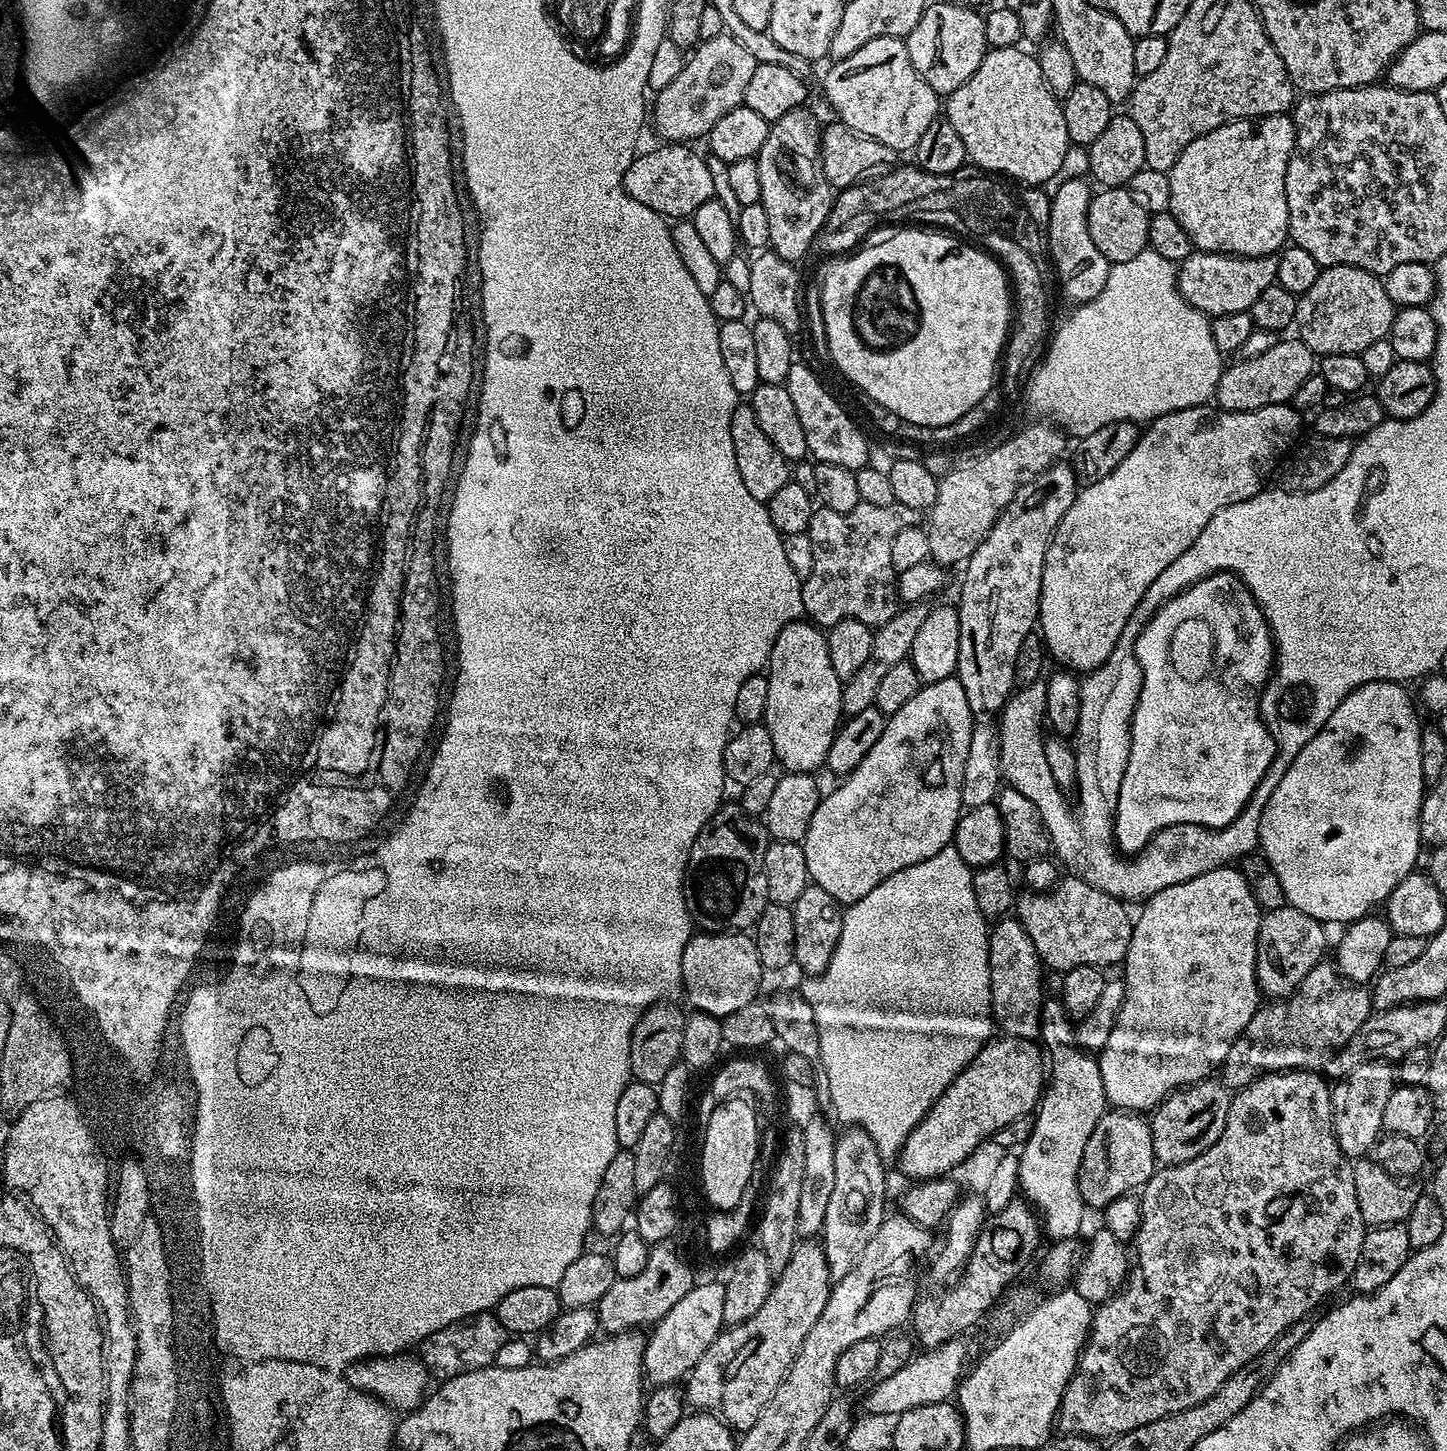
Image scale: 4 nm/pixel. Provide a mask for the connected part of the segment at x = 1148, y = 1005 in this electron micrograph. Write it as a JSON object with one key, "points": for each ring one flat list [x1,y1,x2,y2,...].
{"points":[[1236,866,1216,868,1198,877,1190,878,1189,881,1169,886,1166,890,1161,890,1150,897,1141,908,1144,909,1141,910,1140,917,1138,915,1135,917,1130,946,1124,955,1122,965,1124,971,1122,1010,1118,1014,1114,1030,1110,1030,1110,1038,1106,1038,1106,1046,1098,1053,1098,1059,1102,1070,1102,1086,1106,1090,1109,1105,1116,1110,1135,1110,1144,1114,1155,1109,1157,1104,1161,1104,1176,1089,1187,1088,1190,1084,1209,1079,1215,1073,1212,1071,1215,1068,1217,1071,1223,1065,1226,1054,1230,1054,1230,1046,1234,1046,1242,1030,1246,1030,1250,1018,1256,1013,1257,1008,1261,1007,1262,993,1260,984,1256,980,1256,943,1262,909,1250,890,1247,876]]}

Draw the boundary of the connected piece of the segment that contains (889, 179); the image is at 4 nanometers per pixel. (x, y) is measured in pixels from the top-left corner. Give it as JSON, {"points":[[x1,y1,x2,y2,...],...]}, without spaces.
{"points":[[914,162,902,164,895,165,892,169,881,174,867,177,863,181,841,189,833,197,830,214,827,216,822,229,823,233,833,233,835,230,847,228,864,214,889,215,890,212,913,200,952,188,956,182,960,182,964,177,961,171,950,175,930,174,929,171,922,170]]}

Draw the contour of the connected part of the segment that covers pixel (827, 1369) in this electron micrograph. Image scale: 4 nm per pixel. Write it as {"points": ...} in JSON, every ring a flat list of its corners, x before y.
{"points":[[903,1214,889,1215,881,1222,877,1233,868,1242,866,1250,862,1251,856,1265,845,1277,833,1283,832,1293,826,1302,826,1310,822,1310,814,1330,806,1334,802,1350,796,1355,796,1360,781,1382,784,1388,788,1388,788,1392,780,1392,780,1396,774,1393,776,1400,808,1400,808,1408,816,1408,816,1404,820,1404,820,1408,827,1408,837,1391,835,1370,842,1350,846,1350,846,1346,854,1346,854,1342,859,1340,870,1340,895,1333,897,1331,895,1328,899,1324,909,1323,912,1309,918,1300,916,1283,920,1280,920,1263,924,1259,924,1263,929,1259,934,1248,932,1236,933,1233,929,1229,915,1224,910,1217]]}

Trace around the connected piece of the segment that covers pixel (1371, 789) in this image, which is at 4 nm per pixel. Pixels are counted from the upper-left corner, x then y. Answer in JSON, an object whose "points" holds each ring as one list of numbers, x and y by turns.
{"points":[[1368,680,1368,681,1367,681,1367,682,1365,682,1365,683,1364,683,1364,684,1359,684,1359,686,1357,686,1357,688,1354,688,1354,689,1353,689,1353,690,1352,690,1352,692,1351,692,1351,693,1350,693,1350,694,1346,694,1346,695,1345,695,1345,696,1344,696,1344,697,1343,697,1343,698,1342,698,1342,702,1338,702,1338,710,1334,710,1334,714,1330,714,1330,718,1326,718,1326,726,1322,726,1322,730,1321,730,1321,731,1320,731,1320,732,1319,732,1319,733,1318,733,1318,734,1314,734,1314,738,1310,738,1310,742,1306,742,1306,746,1302,746,1302,750,1298,750,1298,758,1294,758,1294,762,1290,762,1290,770,1286,770,1286,774,1282,774,1282,782,1278,782,1278,786,1274,786,1274,794,1270,794,1270,802,1266,802,1266,810,1262,810,1262,826,1261,826,1261,827,1260,827,1260,842,1259,842,1259,845,1258,845,1258,848,1259,848,1259,851,1260,851,1260,852,1261,852,1261,853,1262,853,1262,855,1264,855,1264,856,1265,856,1265,858,1266,858,1266,859,1268,859,1268,861,1269,861,1269,862,1270,862,1270,866,1271,866,1271,867,1272,867,1272,869,1273,869,1273,870,1274,870,1274,874,1278,874,1278,882,1282,882,1282,890,1283,890,1283,891,1284,891,1284,898,1285,898,1285,901,1287,901,1287,903,1288,903,1288,904,1289,904,1289,905,1291,905,1291,907,1293,907,1293,908,1297,908,1297,909,1298,909,1298,910,1302,910,1302,914,1310,914,1310,918,1314,918,1314,919,1315,919,1315,920,1319,920,1319,921,1321,921,1321,922,1323,922,1323,923,1324,923,1324,924,1325,924,1325,925,1328,925,1328,926,1331,926,1331,924,1340,924,1340,925,1339,925,1339,926,1347,926,1347,925,1349,925,1349,924,1351,924,1351,923,1353,923,1353,922,1360,922,1360,921,1363,921,1363,919,1364,919,1364,917,1365,917,1365,916,1367,916,1367,915,1369,915,1369,913,1371,913,1371,912,1372,912,1372,911,1373,911,1373,909,1375,909,1375,908,1372,908,1372,907,1374,907,1374,906,1375,906,1375,904,1377,904,1377,906,1380,906,1380,905,1383,905,1383,904,1384,904,1384,903,1385,903,1385,901,1387,901,1387,899,1388,899,1388,896,1389,896,1389,895,1390,895,1390,894,1391,894,1391,893,1392,893,1392,892,1393,892,1393,891,1394,891,1394,890,1395,890,1395,889,1396,889,1396,887,1397,887,1397,886,1398,886,1398,882,1402,882,1402,878,1406,878,1406,877,1407,877,1407,876,1408,876,1408,875,1409,875,1409,874,1411,874,1411,873,1412,873,1412,871,1413,871,1413,870,1414,870,1414,869,1415,869,1415,868,1416,868,1416,867,1417,867,1417,864,1416,864,1416,859,1418,859,1418,858,1419,858,1419,856,1420,856,1420,848,1421,848,1421,849,1422,849,1422,841,1421,841,1421,838,1420,838,1420,811,1421,811,1421,810,1422,810,1422,802,1423,802,1423,801,1424,801,1424,793,1425,793,1425,791,1426,791,1426,783,1425,783,1425,784,1424,784,1424,748,1423,748,1423,746,1422,746,1422,745,1420,745,1420,720,1419,720,1419,718,1418,718,1418,717,1416,717,1416,708,1417,708,1417,705,1416,705,1416,704,1415,704,1415,703,1414,703,1414,700,1413,700,1413,704,1414,704,1414,705,1412,705,1412,700,1411,700,1411,698,1410,698,1410,697,1408,697,1408,692,1407,692,1407,690,1406,690,1406,689,1404,689,1404,688,1407,688,1407,687,1405,687,1405,685,1404,685,1404,684,1403,684,1403,683,1400,683,1400,682,1397,682,1397,681,1395,681,1395,680]]}

